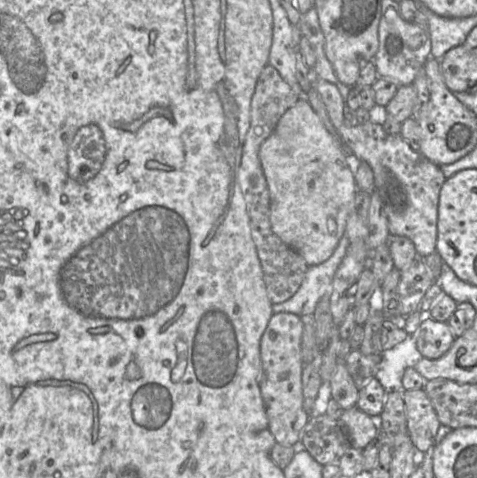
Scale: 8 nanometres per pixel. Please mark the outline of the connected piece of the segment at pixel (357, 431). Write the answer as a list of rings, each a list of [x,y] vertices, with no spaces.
[[[358,406],[344,410],[340,420],[347,431],[351,447],[363,451],[370,442],[379,437],[377,420],[364,413]]]

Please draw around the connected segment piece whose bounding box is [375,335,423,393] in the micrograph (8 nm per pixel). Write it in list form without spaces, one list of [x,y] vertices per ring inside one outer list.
[[[408,337],[394,348],[382,352],[382,361],[375,378],[381,383],[386,393],[403,393],[402,383],[404,372],[414,367],[422,358],[416,347],[415,338]]]

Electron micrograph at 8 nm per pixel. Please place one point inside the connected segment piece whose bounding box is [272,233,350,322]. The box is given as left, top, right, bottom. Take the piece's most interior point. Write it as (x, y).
(317, 283)

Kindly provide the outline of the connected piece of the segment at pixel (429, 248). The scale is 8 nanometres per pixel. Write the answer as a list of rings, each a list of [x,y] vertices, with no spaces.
[[[314,72],[312,87],[319,93],[329,119],[343,144],[357,159],[366,162],[374,175],[375,189],[384,202],[390,235],[409,238],[419,257],[436,251],[440,189],[446,178],[440,166],[414,151],[400,135],[390,135],[377,123],[356,124],[343,118],[343,100],[335,85]]]

